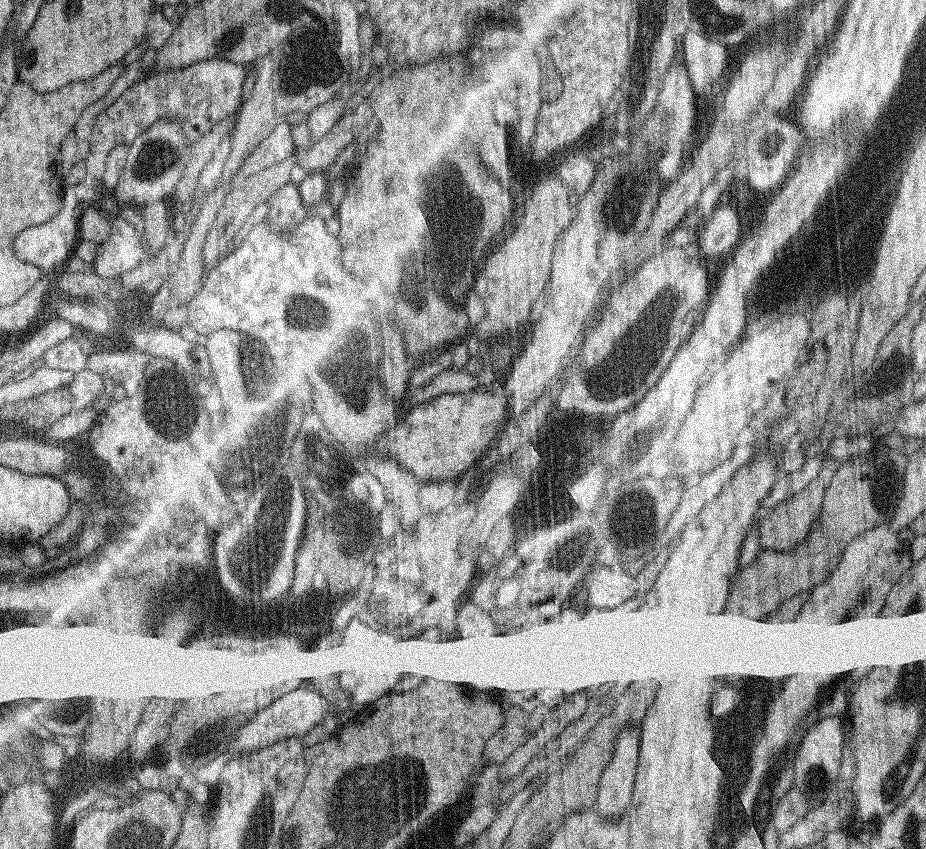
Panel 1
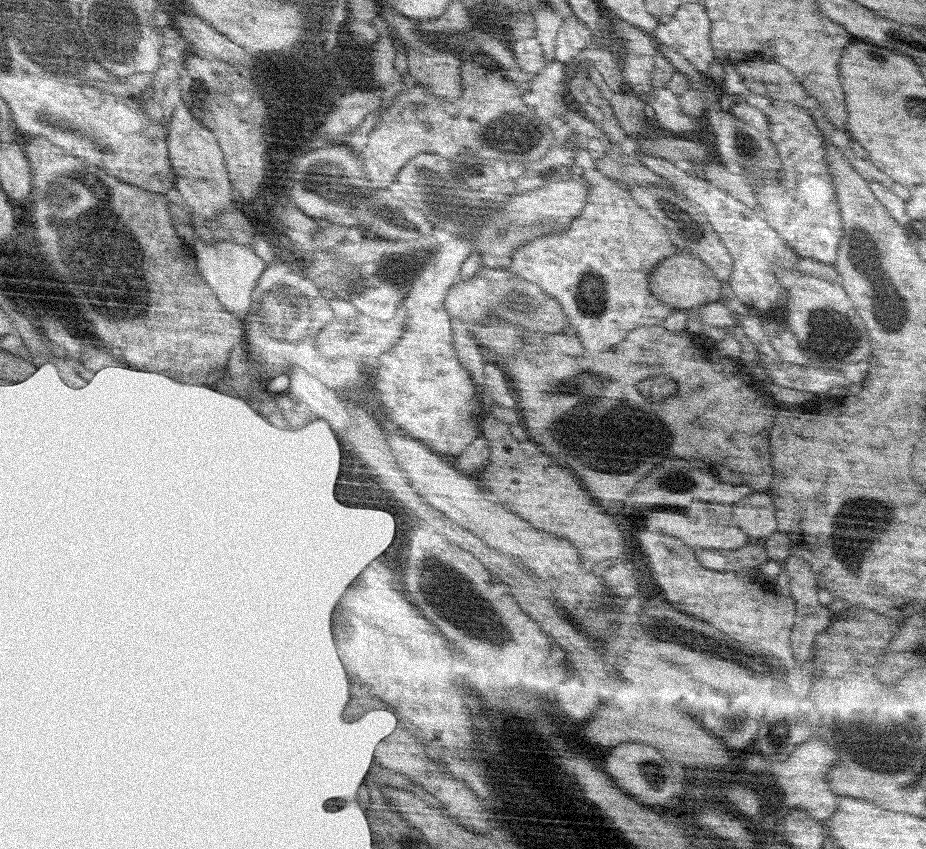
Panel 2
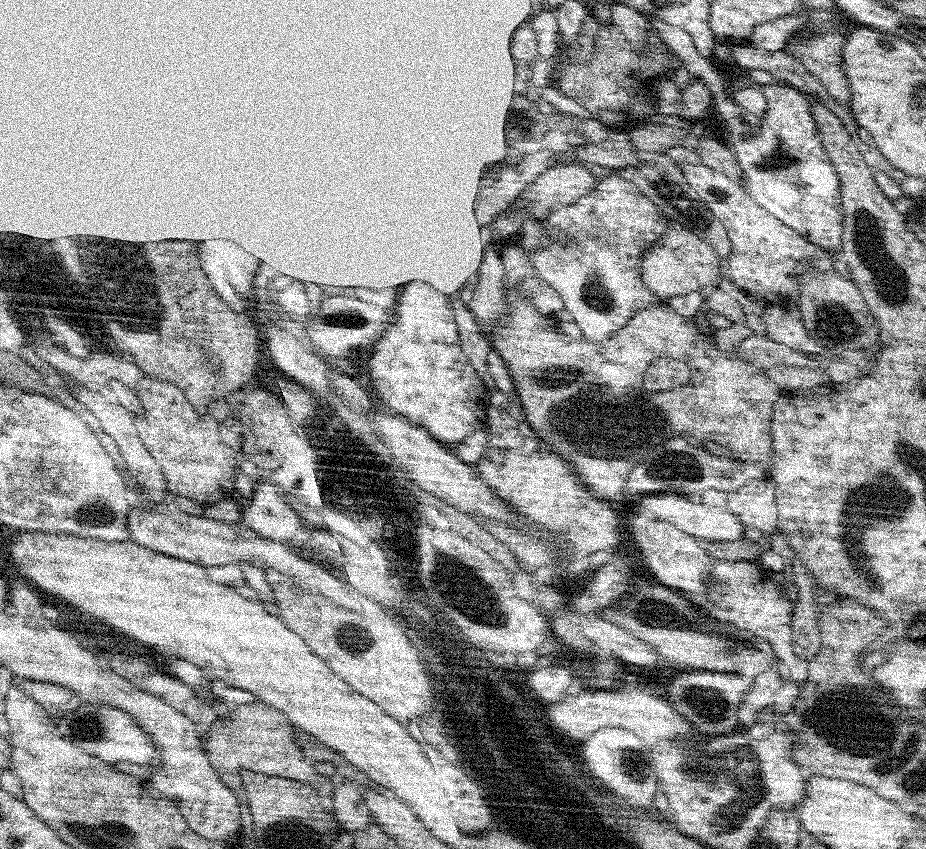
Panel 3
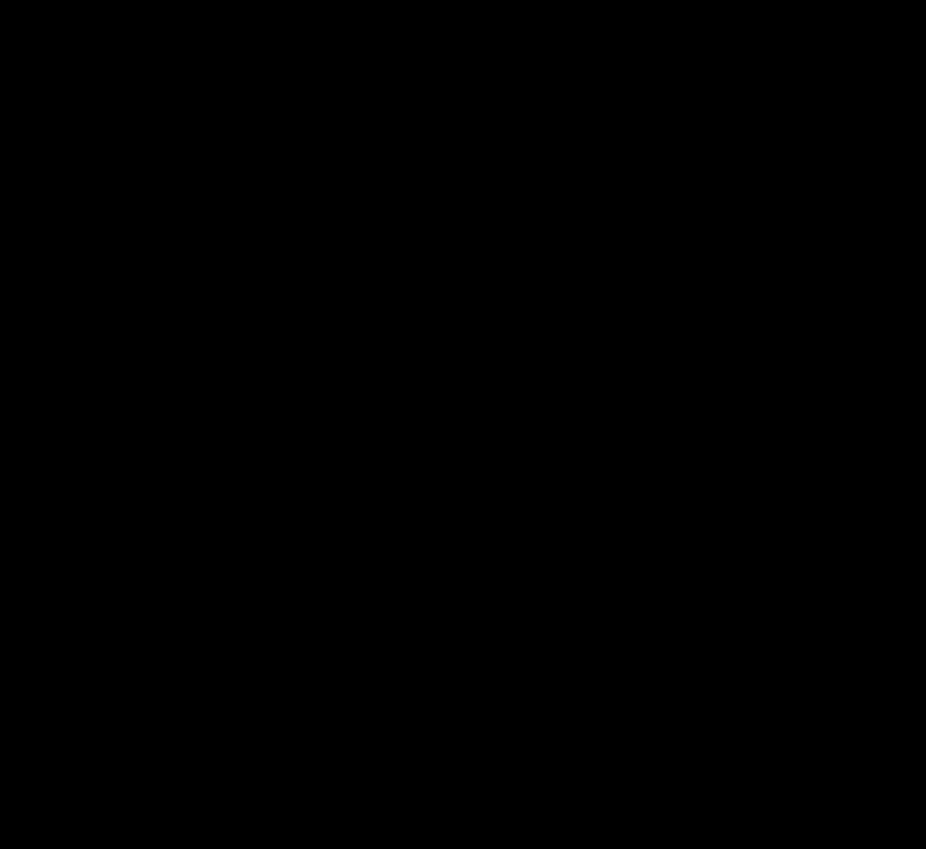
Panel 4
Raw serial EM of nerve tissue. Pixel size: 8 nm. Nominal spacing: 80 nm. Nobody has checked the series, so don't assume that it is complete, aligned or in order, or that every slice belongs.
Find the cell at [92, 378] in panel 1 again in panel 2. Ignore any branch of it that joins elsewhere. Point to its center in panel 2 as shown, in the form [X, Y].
[527, 53]

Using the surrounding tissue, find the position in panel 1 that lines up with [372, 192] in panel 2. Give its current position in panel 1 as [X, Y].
[260, 520]

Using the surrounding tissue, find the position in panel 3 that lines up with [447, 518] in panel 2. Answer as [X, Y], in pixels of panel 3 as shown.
[452, 505]

